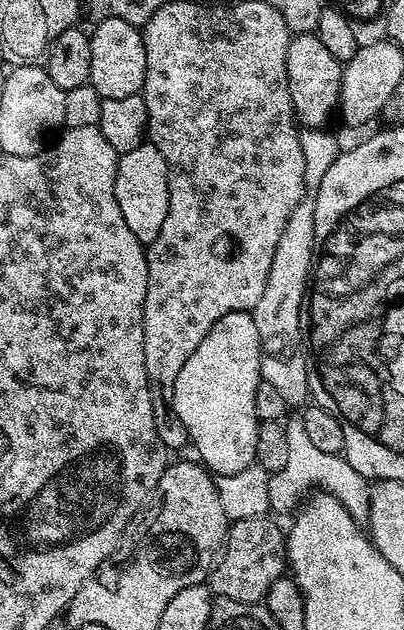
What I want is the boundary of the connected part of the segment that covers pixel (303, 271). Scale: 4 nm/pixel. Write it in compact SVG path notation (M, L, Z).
M303 128L300 133L300 147L304 151L304 183L306 190L296 203L296 211L288 215L288 223L284 223L284 235L280 235L280 243L276 243L276 255L272 255L272 271L268 275L268 283L264 287L264 295L260 295L260 303L253 309L256 331L260 331L260 347L262 348L262 364L305 366L306 343L304 340L304 302L310 283L310 271L314 263L314 212L316 211L316 195L328 167L336 163L340 146L332 134L325 128Z

